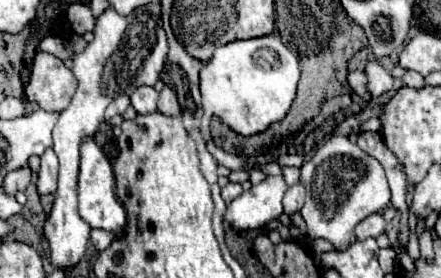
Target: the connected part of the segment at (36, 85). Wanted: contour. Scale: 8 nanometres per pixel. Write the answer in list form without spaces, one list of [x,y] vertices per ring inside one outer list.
[[[37,52],[33,58],[31,74],[25,84],[25,96],[31,104],[47,112],[63,112],[77,88],[73,72],[65,64],[47,52]]]

